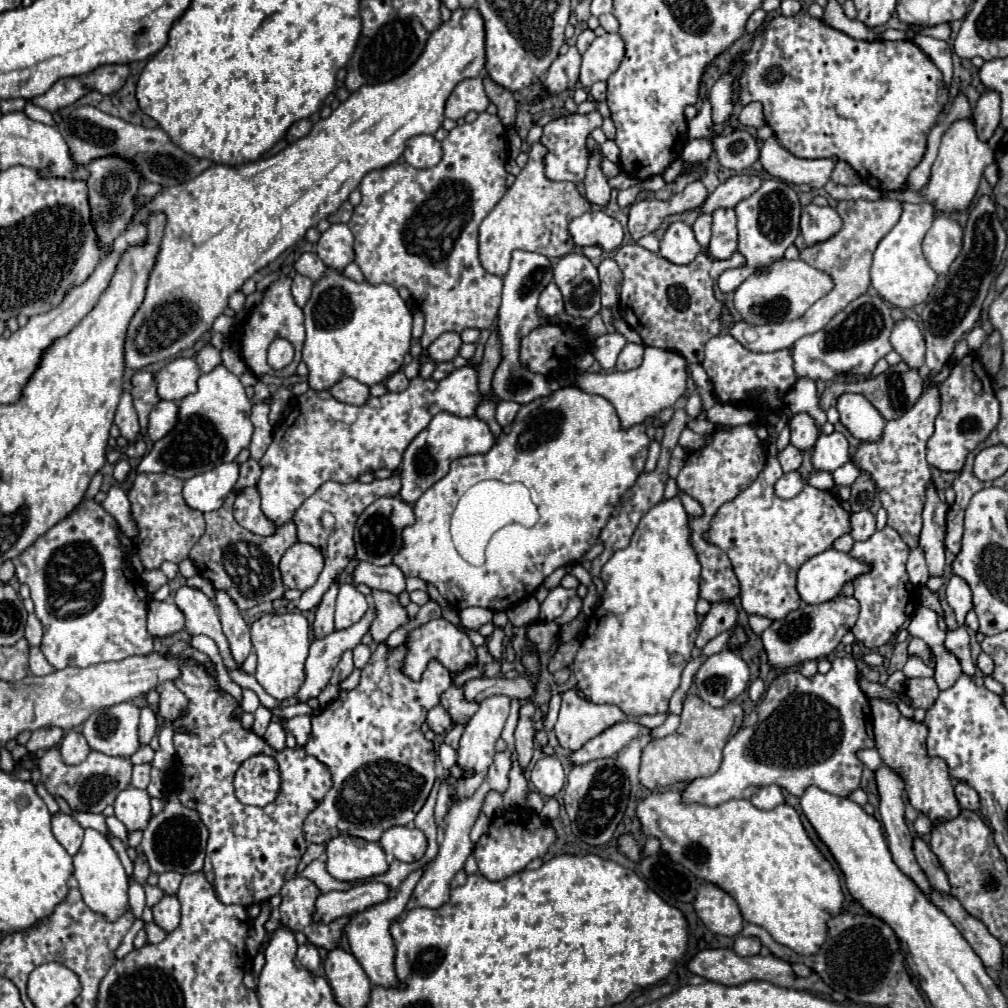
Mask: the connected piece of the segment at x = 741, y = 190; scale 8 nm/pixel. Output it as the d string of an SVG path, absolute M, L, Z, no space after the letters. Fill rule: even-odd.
M756 174L732 176L708 196L702 206L702 214L712 214L716 208L734 208L740 200L754 194L760 188L760 182L762 180Z

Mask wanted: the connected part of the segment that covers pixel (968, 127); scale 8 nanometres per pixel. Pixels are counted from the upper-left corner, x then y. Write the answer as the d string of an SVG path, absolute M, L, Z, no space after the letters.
M960 118L950 124L950 128L942 136L942 144L938 150L938 158L932 166L932 178L926 186L926 190L914 192L914 190L896 190L890 192L888 196L900 198L904 202L930 202L934 204L940 212L954 212L954 210L966 210L970 206L970 200L974 198L978 190L978 182L982 178L982 172L988 164L994 164L994 150L986 144L980 142L974 130L974 122L968 118Z

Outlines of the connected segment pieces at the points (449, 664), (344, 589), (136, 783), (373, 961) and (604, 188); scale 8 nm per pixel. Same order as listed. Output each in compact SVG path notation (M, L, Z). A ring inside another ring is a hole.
M446 618L430 620L430 622L414 628L406 636L404 644L406 644L406 656L404 656L404 662L402 662L402 672L410 680L420 680L420 676L424 674L424 668L428 666L430 660L440 660L440 664L444 664L450 674L458 674L458 672L462 672L462 670L476 664L476 646L468 638L468 634L460 632Z
M350 584L340 586L336 598L336 630L344 630L360 622L366 610L368 610L368 602L354 586Z
M140 764L140 766L134 766L134 772L132 772L132 786L134 788L146 788L150 782L150 764Z
M422 870L412 872L402 882L402 886L396 890L394 898L390 898L388 902L374 904L370 908L362 910L362 912L352 914L350 922L344 928L344 932L348 936L348 942L350 942L350 950L356 956L356 960L360 962L360 966L364 968L364 972L368 974L368 978L372 980L372 984L400 986L398 980L396 980L396 974L394 974L394 942L392 942L392 936L390 936L390 924L392 924L392 920L396 920L396 918L400 918L404 914L406 902L412 896L412 890L414 890L416 882L420 880L420 876L422 876Z
M594 152L590 156L590 166L588 166L588 172L584 178L584 188L586 188L588 202L592 202L596 206L606 206L610 202L612 188L608 186L608 180L600 170L600 160L602 160L600 152Z

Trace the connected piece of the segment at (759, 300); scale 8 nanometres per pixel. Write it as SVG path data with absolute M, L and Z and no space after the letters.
M780 260L772 264L772 268L760 270L746 278L734 292L734 306L750 324L796 320L804 316L804 312L832 288L832 278L826 272L808 266L802 260Z

